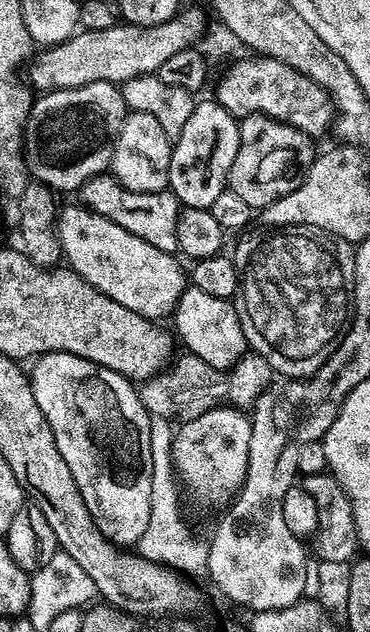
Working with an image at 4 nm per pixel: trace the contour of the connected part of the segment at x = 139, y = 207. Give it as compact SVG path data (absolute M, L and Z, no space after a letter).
M112 172L96 173L91 180L85 182L79 190L80 200L86 209L111 219L119 227L131 231L131 235L139 235L151 247L159 247L159 251L176 254L178 252L175 239L175 223L179 212L179 202L175 194L168 191L164 193L136 193L124 189L117 182Z

